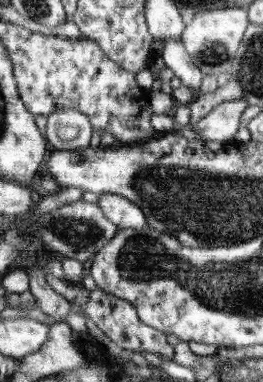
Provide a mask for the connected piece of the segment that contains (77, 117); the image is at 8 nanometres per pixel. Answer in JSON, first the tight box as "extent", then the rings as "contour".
{"extent":[46,110,94,151],"contour":[[[61,110],[47,118],[46,139],[56,150],[74,151],[90,146],[94,128],[88,116],[78,110]]]}

